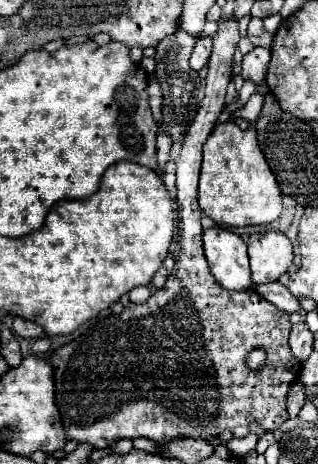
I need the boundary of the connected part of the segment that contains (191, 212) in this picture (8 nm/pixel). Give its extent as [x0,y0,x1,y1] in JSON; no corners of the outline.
[50,16,302,448]

